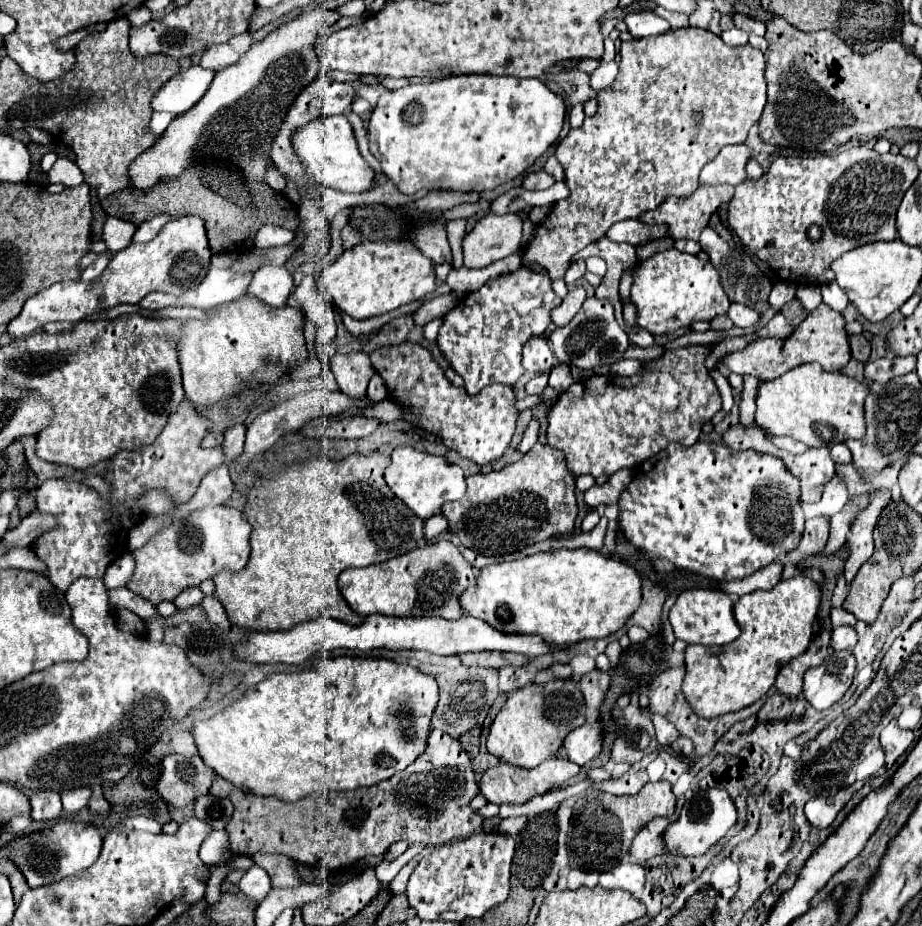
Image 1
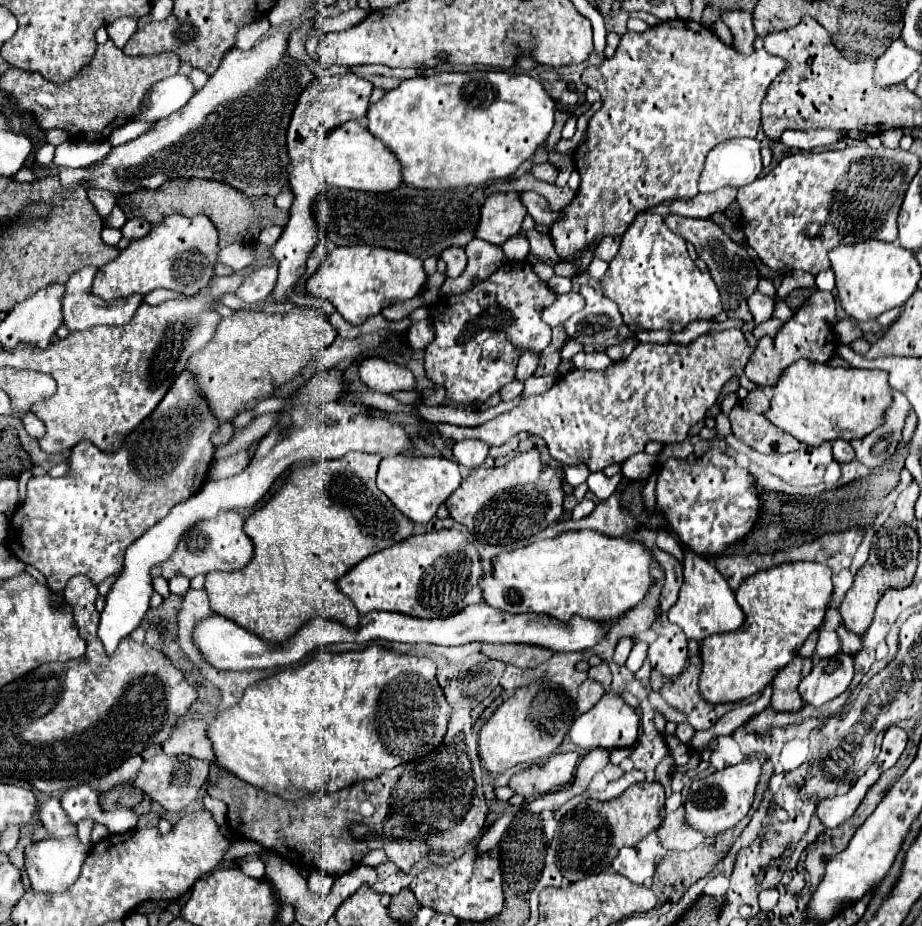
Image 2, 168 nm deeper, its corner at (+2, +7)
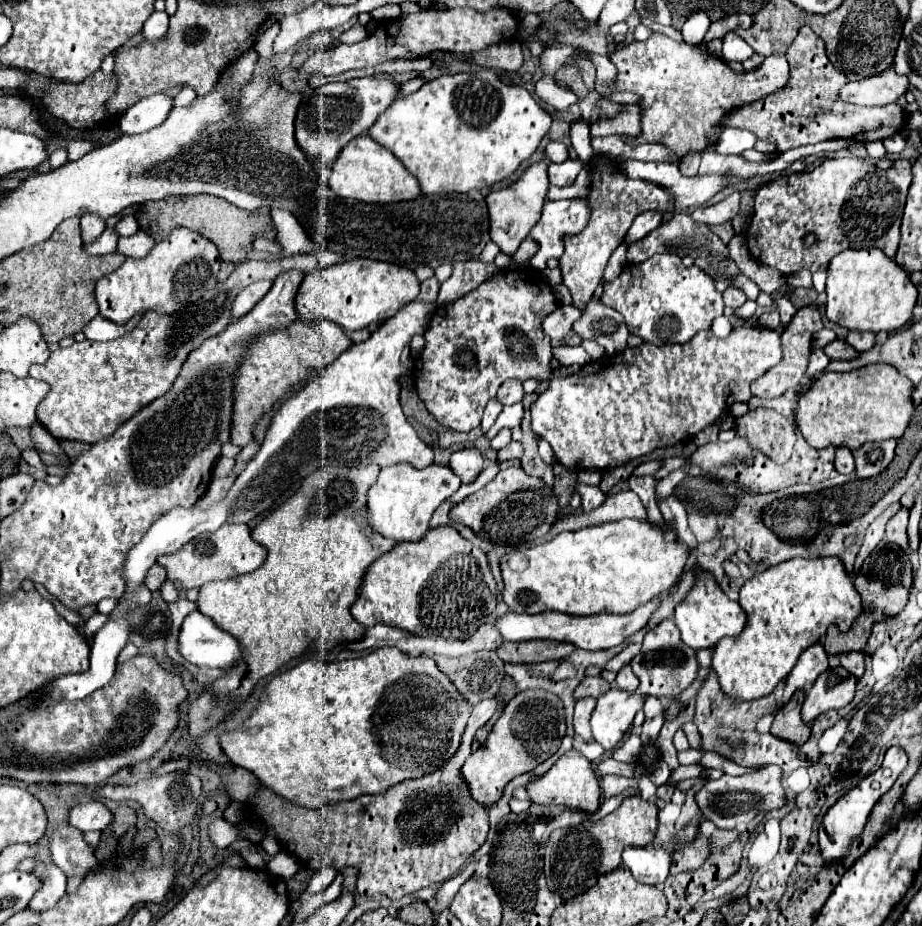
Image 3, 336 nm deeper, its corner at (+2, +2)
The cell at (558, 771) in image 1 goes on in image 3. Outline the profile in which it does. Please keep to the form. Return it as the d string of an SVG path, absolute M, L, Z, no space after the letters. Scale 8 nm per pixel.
M571 749L565 755L561 755L555 765L537 781L531 781L525 785L527 795L531 803L541 803L541 805L565 805L571 809L583 809L589 813L595 813L599 807L599 783L595 777L595 771L591 767L591 761L587 761L579 751Z

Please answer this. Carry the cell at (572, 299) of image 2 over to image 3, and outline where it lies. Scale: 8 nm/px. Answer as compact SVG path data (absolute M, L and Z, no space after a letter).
M559 305L551 315L543 319L543 331L553 341L563 341L579 317L581 309L575 309L575 305Z

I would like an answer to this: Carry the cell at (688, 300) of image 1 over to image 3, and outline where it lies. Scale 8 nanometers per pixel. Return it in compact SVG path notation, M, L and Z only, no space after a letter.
M665 253L665 255L655 255L649 257L647 261L635 265L625 265L625 269L621 271L621 275L615 281L603 283L603 295L601 295L601 303L607 307L617 309L625 321L627 327L633 335L639 335L641 339L653 343L653 345L671 345L671 343L687 343L695 333L711 329L711 321L717 315L723 315L723 299L721 293L715 291L713 287L713 279L701 271L699 267L683 267L681 257L675 253Z

